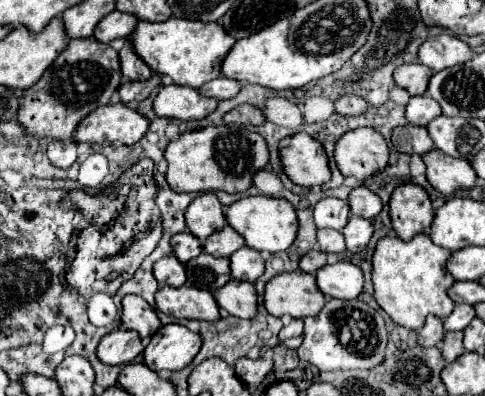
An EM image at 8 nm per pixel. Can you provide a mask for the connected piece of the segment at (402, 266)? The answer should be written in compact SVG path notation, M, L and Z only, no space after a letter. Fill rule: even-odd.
M418 234L410 242L404 242L396 236L384 236L376 244L372 258L372 282L378 306L398 326L404 326L408 330L420 330L428 314L446 318L454 308L454 302L446 294L446 290L454 284L452 274L446 270L446 260L450 258L450 254L450 250L436 246L426 234Z

